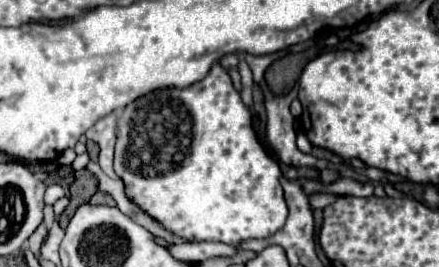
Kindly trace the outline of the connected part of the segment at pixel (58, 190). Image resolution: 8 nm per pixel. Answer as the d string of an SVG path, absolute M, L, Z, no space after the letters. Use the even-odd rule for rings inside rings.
M50 185L50 187L46 187L46 193L44 193L44 203L46 205L52 205L54 201L58 201L60 197L64 197L64 187L60 187L60 185Z

